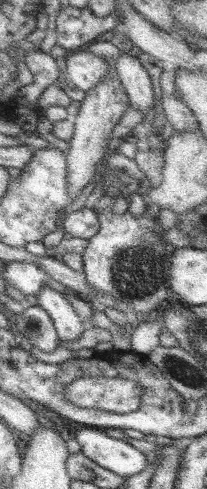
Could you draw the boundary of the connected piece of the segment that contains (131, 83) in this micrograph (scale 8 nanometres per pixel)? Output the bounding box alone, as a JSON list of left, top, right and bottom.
[116,54,155,116]

